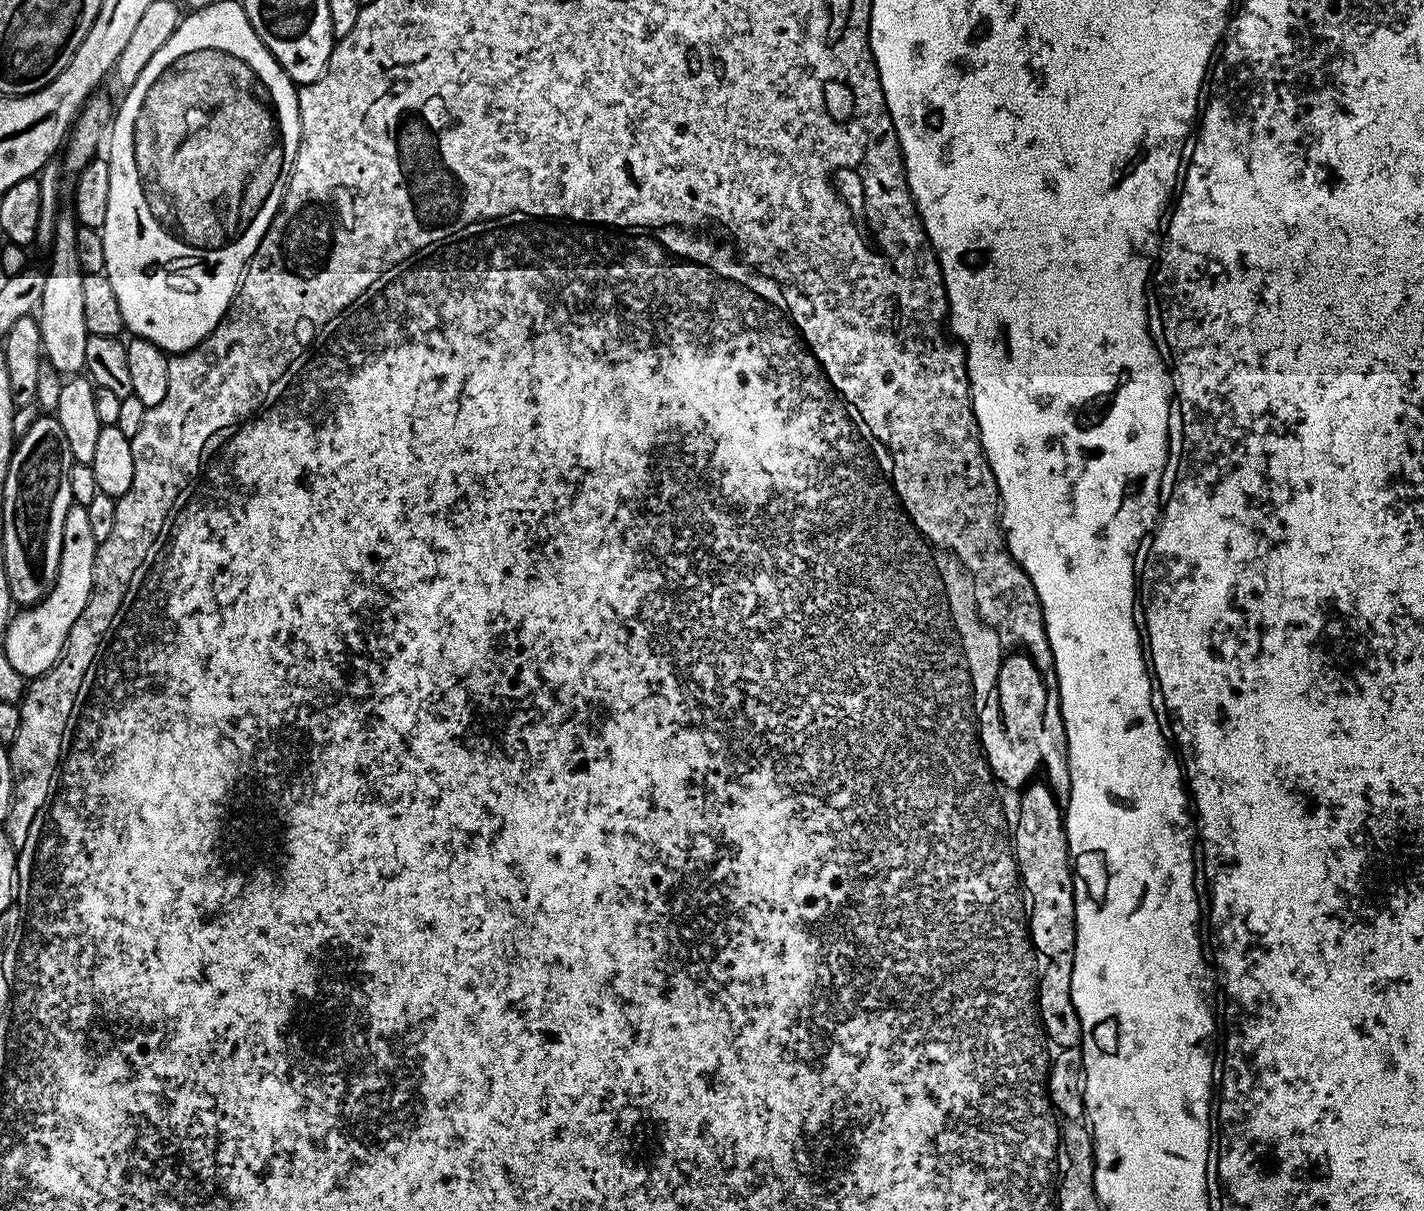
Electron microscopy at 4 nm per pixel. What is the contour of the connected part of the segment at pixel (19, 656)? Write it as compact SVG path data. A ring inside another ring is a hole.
M73 502L66 510L66 526L62 530L62 558L58 566L58 578L42 600L11 617L7 630L2 633L2 651L10 658L10 666L25 678L35 678L49 672L60 659L64 644L82 610L86 610L94 582L97 543L90 527L87 507Z

